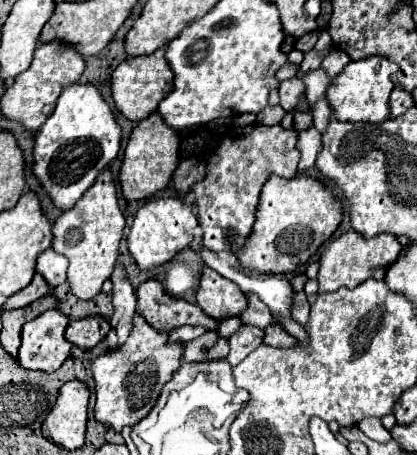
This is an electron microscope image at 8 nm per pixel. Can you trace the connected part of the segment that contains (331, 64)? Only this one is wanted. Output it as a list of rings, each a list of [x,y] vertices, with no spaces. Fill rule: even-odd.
[[[332,50],[332,52],[322,60],[322,68],[328,72],[330,78],[334,78],[348,62],[350,62],[350,56],[348,56],[348,54],[344,54],[342,50]]]

